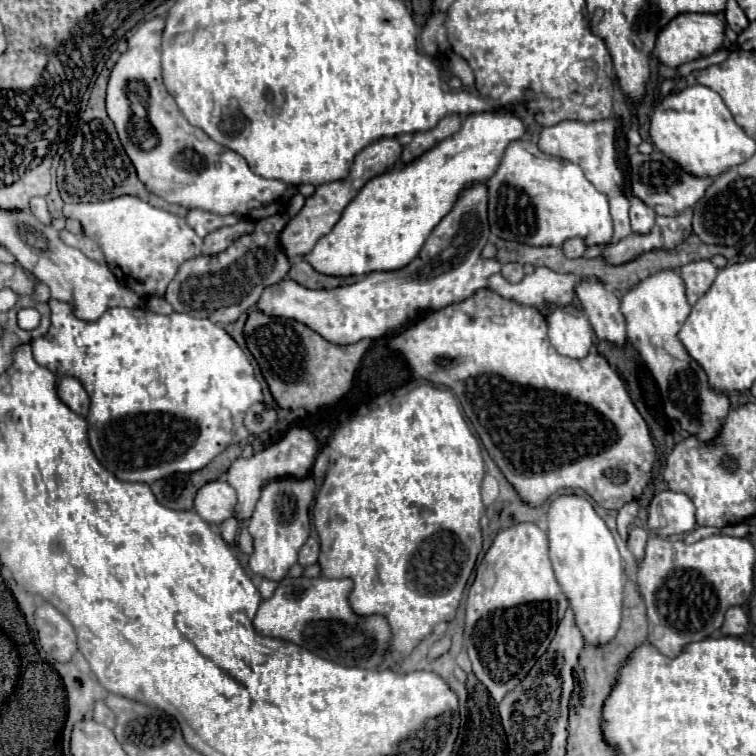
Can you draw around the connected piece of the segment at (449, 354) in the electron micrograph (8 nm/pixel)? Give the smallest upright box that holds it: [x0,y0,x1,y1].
[391,288,655,510]

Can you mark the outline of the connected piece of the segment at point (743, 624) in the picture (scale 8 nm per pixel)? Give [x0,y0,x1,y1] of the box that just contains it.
[721,606,749,636]

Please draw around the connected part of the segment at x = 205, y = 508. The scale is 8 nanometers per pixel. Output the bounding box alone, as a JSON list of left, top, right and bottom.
[195,480,237,524]

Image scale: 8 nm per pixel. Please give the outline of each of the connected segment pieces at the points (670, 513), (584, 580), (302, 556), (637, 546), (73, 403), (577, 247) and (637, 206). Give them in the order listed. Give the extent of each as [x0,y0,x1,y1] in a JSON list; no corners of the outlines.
[[649,490,695,538],[549,496,625,646],[297,536,319,568],[627,528,647,560],[59,376,89,416],[561,238,585,258],[631,198,655,234]]

